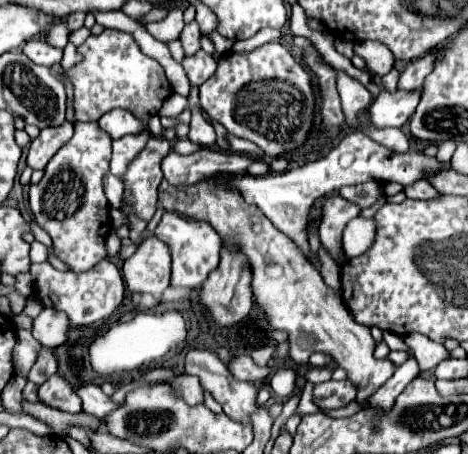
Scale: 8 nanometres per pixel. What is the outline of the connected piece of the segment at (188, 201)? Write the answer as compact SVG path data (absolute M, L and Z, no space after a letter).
M211 179L191 187L175 187L163 181L159 185L159 203L165 211L209 223L221 235L227 249L237 249L247 255L247 261L251 261L253 299L267 315L271 327L289 333L287 341L295 363L309 365L307 361L312 353L329 353L333 361L349 373L349 381L357 385L357 401L373 395L393 375L395 365L389 359L379 361L373 357L375 341L371 331L353 319L347 305L341 301L341 293L327 287L321 273L299 253L295 243L279 233L257 207L247 205L239 193L213 185Z

